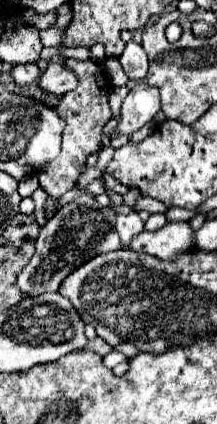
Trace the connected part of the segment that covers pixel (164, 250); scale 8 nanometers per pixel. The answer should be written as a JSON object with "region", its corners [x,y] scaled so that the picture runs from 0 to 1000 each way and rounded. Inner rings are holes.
{"region":[[[770,526],[733,545],[659,545],[622,564],[604,564],[594,587],[705,601],[724,611],[806,611],[816,597],[880,592],[880,573],[899,568],[889,540],[871,526]]]}

